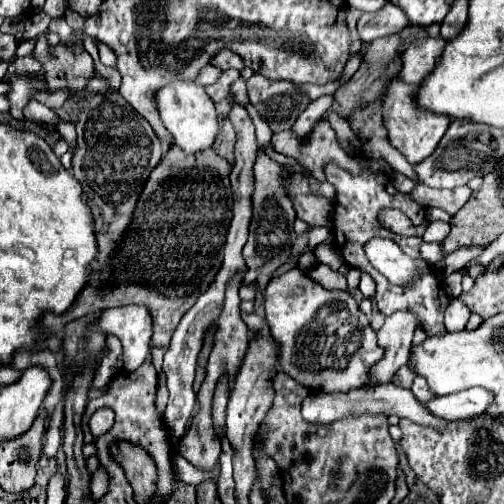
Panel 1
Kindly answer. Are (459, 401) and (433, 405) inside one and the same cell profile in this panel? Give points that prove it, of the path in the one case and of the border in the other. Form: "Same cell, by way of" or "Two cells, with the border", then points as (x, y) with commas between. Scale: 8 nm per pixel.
Same cell, by way of (446, 405)

